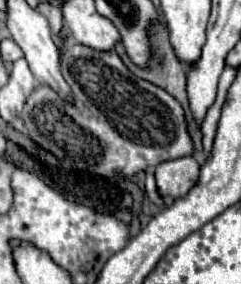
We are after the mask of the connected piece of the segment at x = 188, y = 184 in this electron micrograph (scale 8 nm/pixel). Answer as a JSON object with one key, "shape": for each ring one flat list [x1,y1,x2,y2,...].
{"shape":[[180,157,164,161,156,167,156,185,164,195,178,199,184,197,198,183,198,175,198,161,194,157]]}

